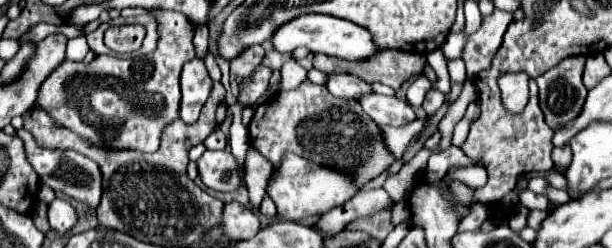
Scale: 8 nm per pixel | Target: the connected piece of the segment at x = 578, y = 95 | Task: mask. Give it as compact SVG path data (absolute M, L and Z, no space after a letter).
M569 56L549 72L535 78L539 86L539 104L545 122L551 128L565 124L565 120L571 120L581 112L581 104L587 96L587 88L581 82L583 64L583 56Z

